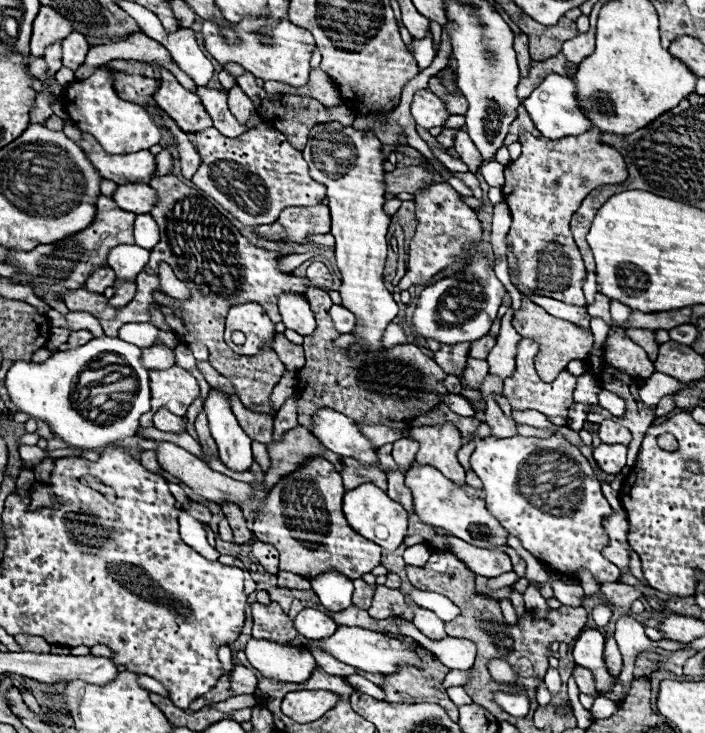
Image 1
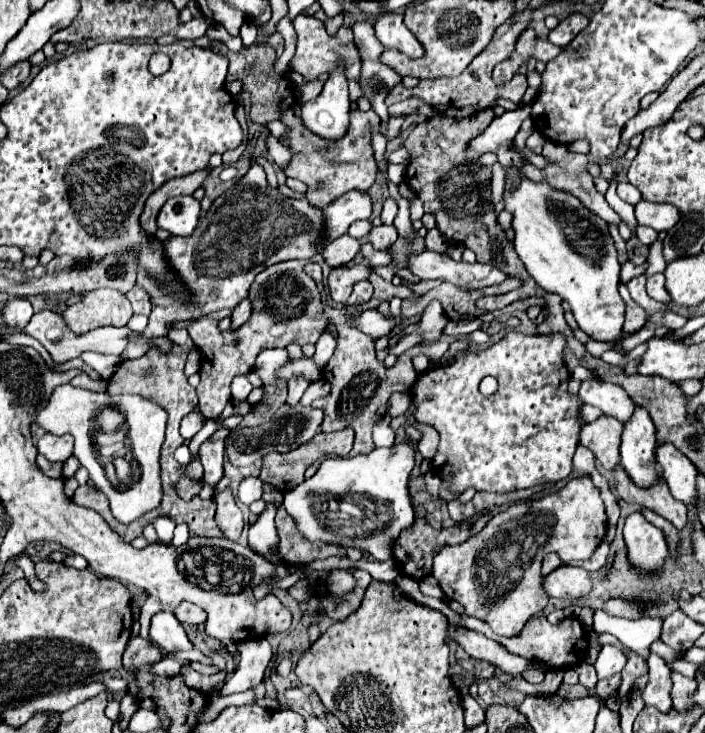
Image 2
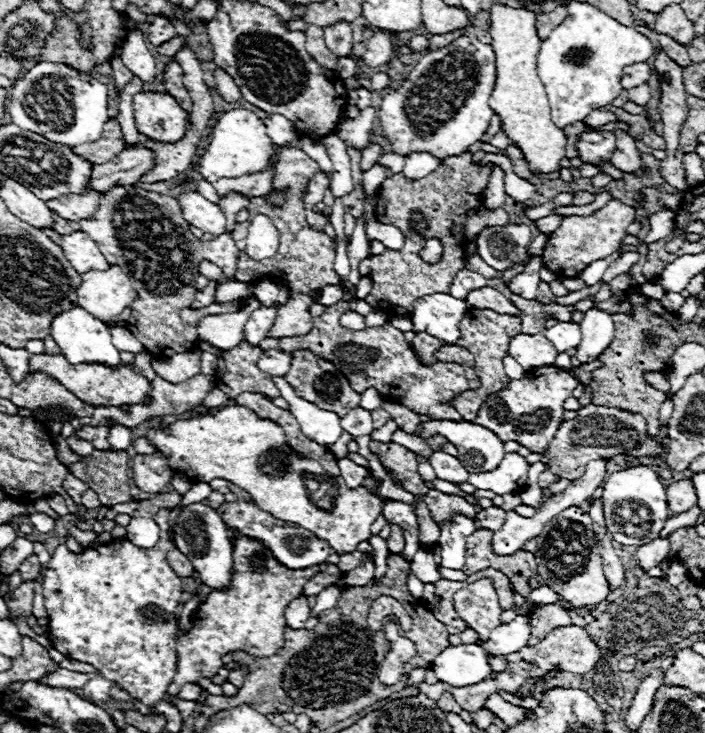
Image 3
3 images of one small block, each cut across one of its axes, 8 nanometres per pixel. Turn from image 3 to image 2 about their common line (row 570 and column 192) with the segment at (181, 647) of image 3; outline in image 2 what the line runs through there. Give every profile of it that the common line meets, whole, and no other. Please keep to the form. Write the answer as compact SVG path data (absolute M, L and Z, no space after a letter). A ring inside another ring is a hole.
M252 160L250 170L232 186L228 188L222 196L216 198L216 202L212 202L210 210L206 212L204 218L200 218L198 222L200 226L196 226L194 234L188 238L178 238L172 236L164 242L164 252L166 252L166 260L168 266L178 274L178 278L184 282L184 286L188 288L188 296L186 298L174 298L168 296L162 286L152 280L144 270L138 272L138 284L142 288L146 288L146 292L152 298L152 314L148 320L148 326L142 332L132 332L130 336L130 344L126 346L126 350L122 352L122 358L140 358L150 350L150 340L166 336L168 334L168 324L170 322L178 322L178 320L196 320L198 316L222 310L222 308L236 308L240 304L240 300L244 300L248 296L248 290L256 278L256 274L260 274L264 268L284 262L284 260L296 260L296 258L312 258L314 254L318 254L318 242L322 240L322 228L324 228L324 220L322 220L322 210L312 208L306 198L304 200L294 200L294 198L286 198L284 194L280 194L276 188L270 188L266 182L266 172L264 168ZM138 336L146 338L148 342L138 344Z

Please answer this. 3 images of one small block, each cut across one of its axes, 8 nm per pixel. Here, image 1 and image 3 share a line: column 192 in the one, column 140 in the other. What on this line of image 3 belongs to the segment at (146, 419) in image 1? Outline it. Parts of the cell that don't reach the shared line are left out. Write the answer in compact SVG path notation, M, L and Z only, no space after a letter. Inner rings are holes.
M32 354L30 356L30 372L46 372L52 378L56 378L70 394L74 394L78 400L94 404L94 406L132 406L136 402L142 402L148 392L150 384L146 378L138 376L126 366L120 366L118 370L108 370L106 366L72 366L66 362L64 354Z

